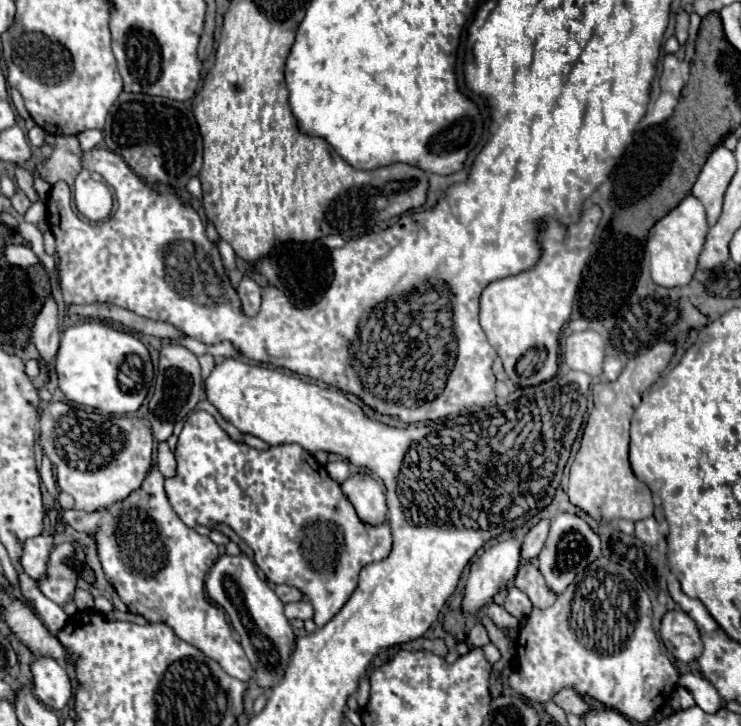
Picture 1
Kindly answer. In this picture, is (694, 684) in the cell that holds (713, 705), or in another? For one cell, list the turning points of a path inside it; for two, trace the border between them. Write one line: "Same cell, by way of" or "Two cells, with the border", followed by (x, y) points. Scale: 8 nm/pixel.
Same cell, by way of (715, 701)

